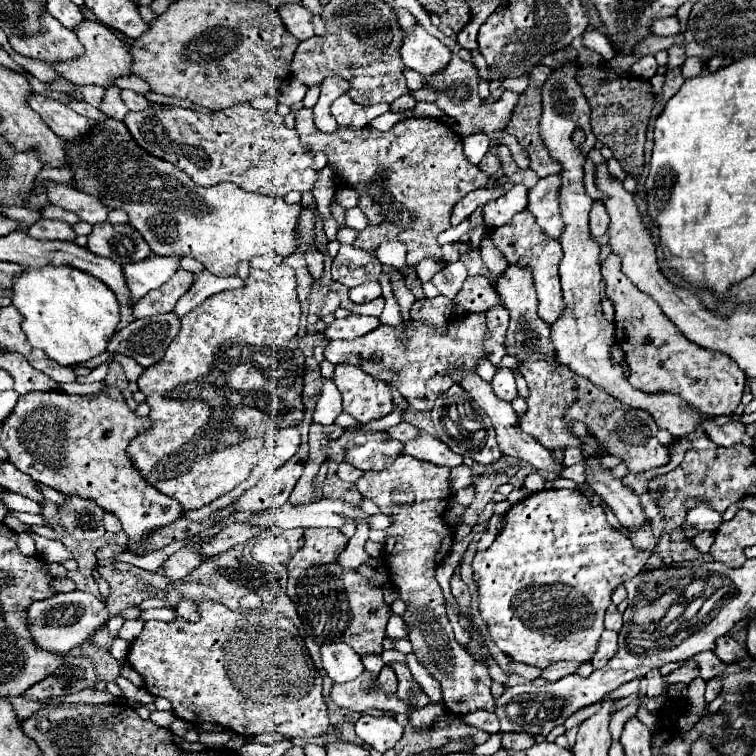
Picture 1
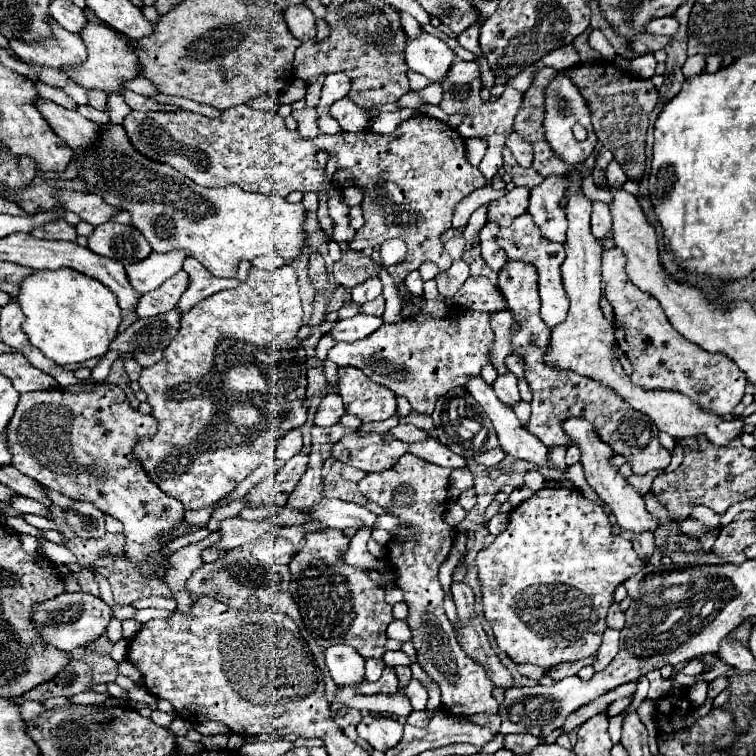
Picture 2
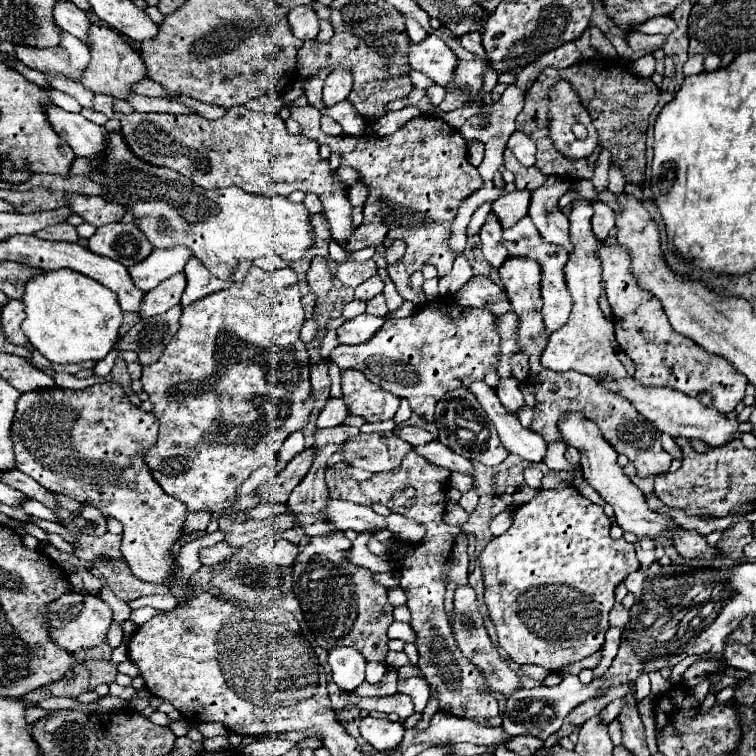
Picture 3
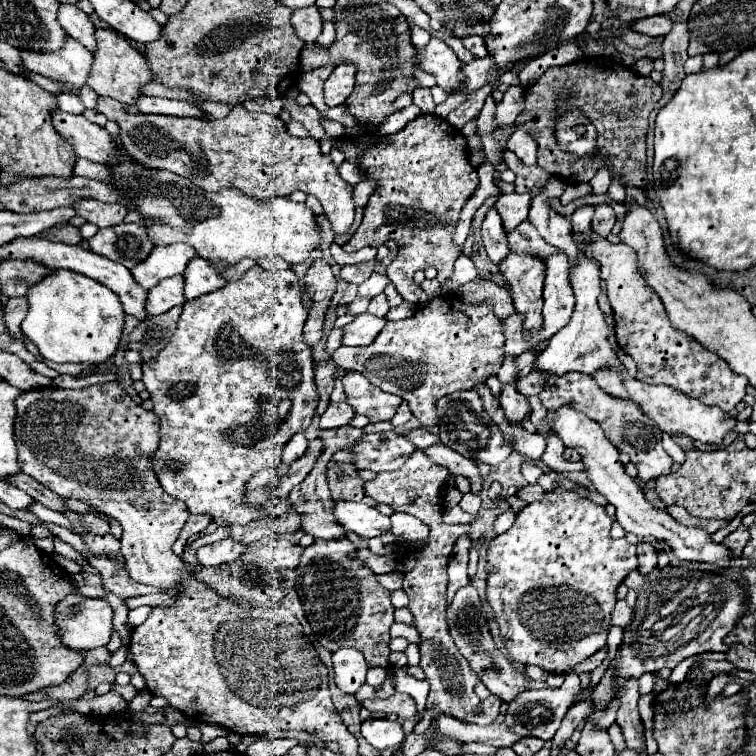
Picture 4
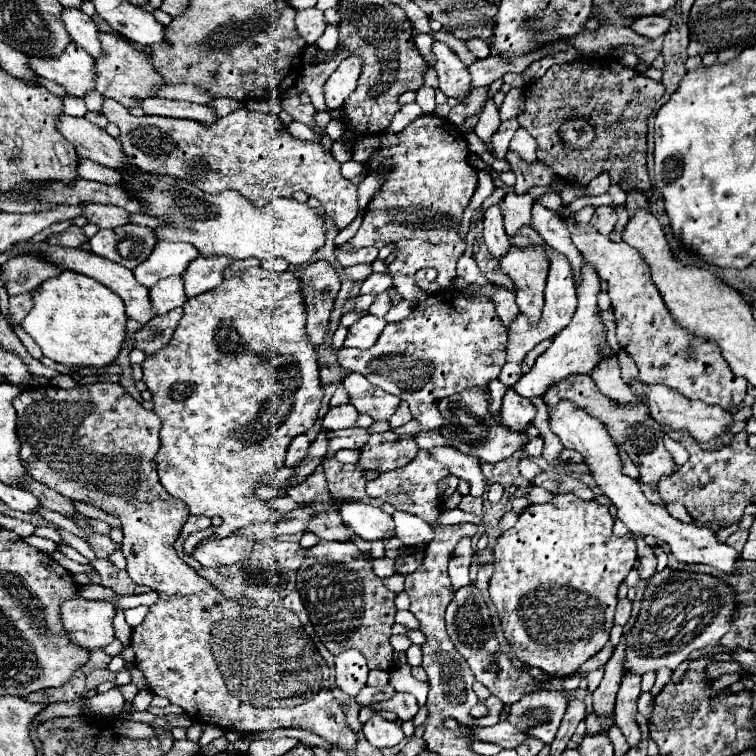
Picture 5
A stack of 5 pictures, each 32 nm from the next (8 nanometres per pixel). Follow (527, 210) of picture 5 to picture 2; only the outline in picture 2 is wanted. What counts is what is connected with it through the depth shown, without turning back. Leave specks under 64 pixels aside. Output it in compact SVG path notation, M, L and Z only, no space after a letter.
M526 188L510 190L506 196L490 202L488 220L496 220L496 224L500 224L502 228L510 226L514 218L518 218L520 214L526 212L528 198L530 198L530 190L526 190Z

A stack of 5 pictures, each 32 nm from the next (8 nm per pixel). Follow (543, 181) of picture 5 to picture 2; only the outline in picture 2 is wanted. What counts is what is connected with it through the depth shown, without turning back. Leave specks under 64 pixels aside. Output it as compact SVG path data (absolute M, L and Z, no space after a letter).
M504 148L504 166L502 168L504 168L504 172L512 174L516 186L524 186L524 188L532 190L534 186L538 186L544 180L544 176L540 176L534 168L522 168L514 160L514 156L512 156L512 152L508 148Z

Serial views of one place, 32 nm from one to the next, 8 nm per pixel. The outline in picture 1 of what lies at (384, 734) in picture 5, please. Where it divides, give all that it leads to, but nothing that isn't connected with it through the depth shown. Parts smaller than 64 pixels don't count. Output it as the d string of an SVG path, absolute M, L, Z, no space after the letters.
M362 716L356 722L356 734L374 750L386 752L402 738L402 726L392 716Z

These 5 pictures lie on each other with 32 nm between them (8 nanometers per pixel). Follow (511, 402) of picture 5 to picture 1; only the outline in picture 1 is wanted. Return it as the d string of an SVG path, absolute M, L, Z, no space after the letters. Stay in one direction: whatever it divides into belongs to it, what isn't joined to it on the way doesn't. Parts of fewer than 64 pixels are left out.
M502 368L502 370L496 372L496 376L492 380L492 388L494 388L496 396L506 400L506 402L512 402L518 396L516 378L514 378L514 374L508 368Z

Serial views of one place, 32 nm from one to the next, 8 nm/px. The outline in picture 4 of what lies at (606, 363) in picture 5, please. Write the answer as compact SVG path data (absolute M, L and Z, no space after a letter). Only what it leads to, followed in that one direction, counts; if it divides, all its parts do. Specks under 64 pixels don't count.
M600 368L600 370L594 372L592 376L594 376L596 384L598 384L606 394L610 394L610 396L614 396L614 398L622 398L622 400L628 400L628 398L630 398L628 392L626 392L626 388L624 388L624 384L622 384L620 374L616 372L616 368Z

